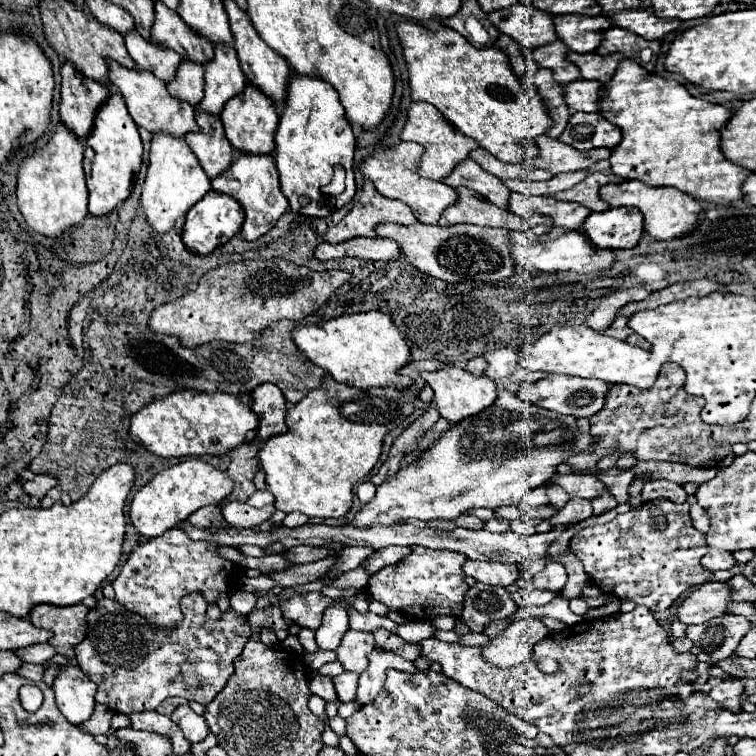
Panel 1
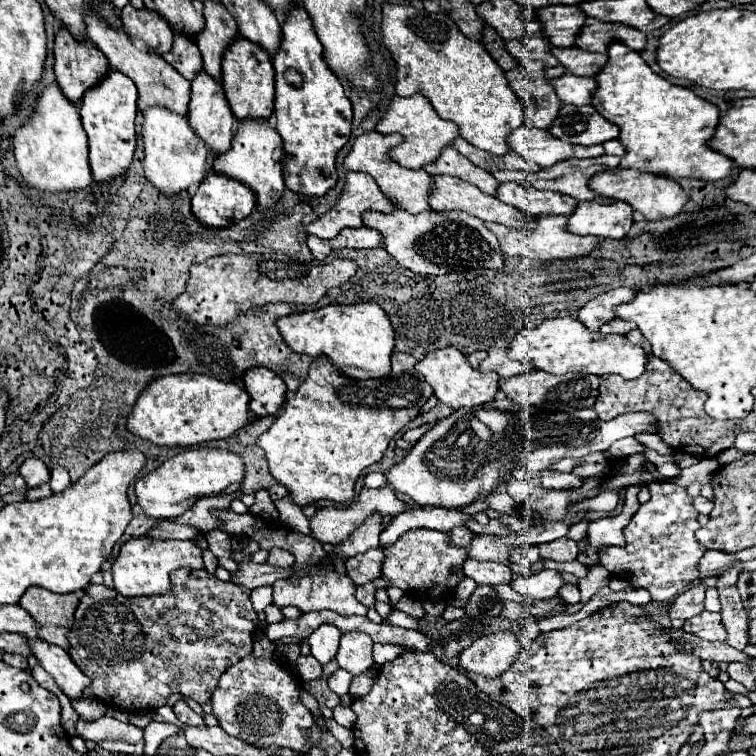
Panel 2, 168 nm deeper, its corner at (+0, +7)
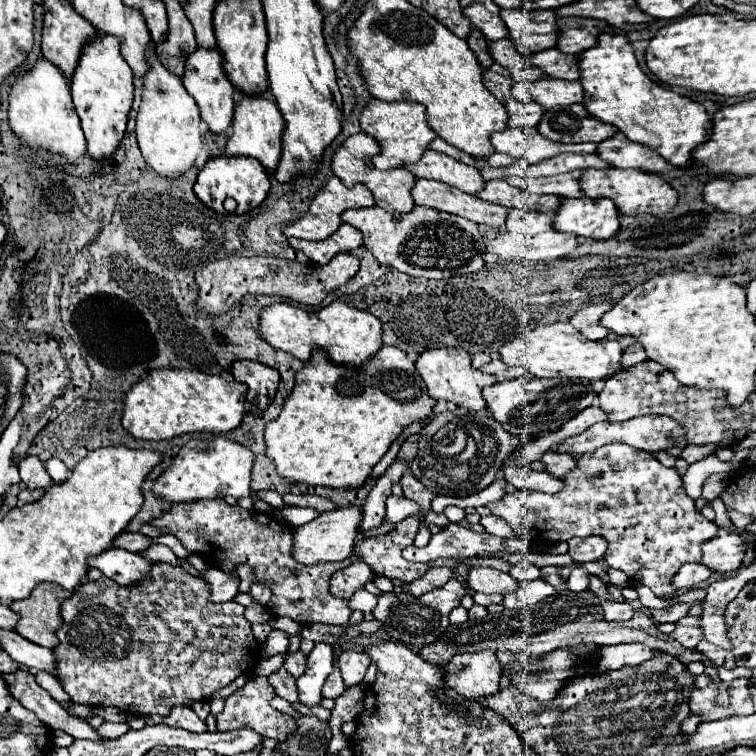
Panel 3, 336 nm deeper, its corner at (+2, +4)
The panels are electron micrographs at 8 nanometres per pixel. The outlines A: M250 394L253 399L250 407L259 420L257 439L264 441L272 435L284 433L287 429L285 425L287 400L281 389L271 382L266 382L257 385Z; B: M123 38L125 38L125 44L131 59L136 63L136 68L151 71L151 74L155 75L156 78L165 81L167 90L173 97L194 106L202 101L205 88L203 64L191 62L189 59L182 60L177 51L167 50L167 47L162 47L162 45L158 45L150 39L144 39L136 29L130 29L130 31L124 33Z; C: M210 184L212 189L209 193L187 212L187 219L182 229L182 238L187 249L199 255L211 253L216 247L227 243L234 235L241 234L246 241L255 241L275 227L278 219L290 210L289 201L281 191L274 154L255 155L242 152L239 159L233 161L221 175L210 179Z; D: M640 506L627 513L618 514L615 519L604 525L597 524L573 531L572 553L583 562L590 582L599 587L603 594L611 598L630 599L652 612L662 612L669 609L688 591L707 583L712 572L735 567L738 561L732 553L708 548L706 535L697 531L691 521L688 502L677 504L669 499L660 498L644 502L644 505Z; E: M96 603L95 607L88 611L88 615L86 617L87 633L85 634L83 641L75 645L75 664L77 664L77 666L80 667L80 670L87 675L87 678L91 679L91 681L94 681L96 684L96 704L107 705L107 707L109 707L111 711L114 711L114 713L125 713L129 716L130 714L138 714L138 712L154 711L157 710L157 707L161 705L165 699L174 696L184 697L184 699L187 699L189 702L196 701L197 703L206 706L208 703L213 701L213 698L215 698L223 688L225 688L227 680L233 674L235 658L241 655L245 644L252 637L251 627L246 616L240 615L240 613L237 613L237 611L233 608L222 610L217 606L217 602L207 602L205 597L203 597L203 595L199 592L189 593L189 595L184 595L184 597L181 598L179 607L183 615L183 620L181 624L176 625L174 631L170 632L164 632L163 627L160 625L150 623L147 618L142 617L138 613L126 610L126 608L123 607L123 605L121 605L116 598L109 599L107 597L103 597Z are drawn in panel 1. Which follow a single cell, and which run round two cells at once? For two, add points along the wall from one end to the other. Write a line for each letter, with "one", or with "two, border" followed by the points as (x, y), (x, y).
A: one
B: two, border (182, 60), (178, 64), (174, 76), (166, 83)
C: two, border (212, 189), (229, 194), (242, 206), (244, 220), (240, 226), (240, 233)
D: two, border (708, 548), (699, 562), (711, 572)
E: one

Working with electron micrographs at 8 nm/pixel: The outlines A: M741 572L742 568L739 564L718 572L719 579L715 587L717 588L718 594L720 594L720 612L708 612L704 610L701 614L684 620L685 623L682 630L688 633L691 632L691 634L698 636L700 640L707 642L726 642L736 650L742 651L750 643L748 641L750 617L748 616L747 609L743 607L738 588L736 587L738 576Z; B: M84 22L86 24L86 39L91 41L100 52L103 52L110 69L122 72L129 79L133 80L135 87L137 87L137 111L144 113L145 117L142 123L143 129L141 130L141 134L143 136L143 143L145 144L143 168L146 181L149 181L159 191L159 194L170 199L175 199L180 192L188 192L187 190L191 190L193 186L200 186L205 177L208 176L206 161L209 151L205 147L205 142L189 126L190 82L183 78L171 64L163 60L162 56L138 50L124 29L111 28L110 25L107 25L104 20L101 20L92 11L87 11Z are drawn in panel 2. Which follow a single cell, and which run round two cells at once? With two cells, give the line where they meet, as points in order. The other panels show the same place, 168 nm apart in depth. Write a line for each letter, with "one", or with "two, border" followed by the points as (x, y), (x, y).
A: two, border (720, 612), (719, 615), (726, 629), (726, 641)
B: two, border (143, 112), (153, 105), (160, 105), (187, 117)

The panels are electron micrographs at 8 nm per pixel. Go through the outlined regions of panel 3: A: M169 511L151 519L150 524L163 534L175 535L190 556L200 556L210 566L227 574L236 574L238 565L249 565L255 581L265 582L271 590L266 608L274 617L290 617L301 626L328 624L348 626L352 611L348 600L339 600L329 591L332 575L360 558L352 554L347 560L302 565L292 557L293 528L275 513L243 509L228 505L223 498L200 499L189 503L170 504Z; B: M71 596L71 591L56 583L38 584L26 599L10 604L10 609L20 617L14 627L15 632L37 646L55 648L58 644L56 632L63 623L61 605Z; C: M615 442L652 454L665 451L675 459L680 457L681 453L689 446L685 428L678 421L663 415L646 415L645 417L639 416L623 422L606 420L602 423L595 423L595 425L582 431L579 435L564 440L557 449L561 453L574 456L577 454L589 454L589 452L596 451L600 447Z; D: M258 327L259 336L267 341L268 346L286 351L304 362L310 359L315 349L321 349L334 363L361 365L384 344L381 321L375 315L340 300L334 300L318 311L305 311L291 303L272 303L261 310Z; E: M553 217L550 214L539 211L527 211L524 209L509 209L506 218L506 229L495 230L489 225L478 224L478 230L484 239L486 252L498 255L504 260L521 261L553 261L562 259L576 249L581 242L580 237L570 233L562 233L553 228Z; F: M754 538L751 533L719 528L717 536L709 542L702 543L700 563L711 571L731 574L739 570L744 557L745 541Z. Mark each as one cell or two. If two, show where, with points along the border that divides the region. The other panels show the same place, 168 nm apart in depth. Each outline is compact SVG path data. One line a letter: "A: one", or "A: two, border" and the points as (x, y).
A: one
B: one
C: one
D: one
E: one
F: one

